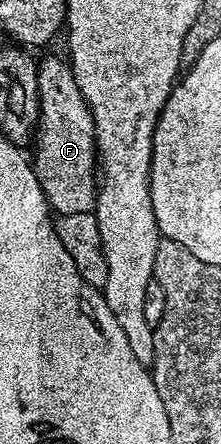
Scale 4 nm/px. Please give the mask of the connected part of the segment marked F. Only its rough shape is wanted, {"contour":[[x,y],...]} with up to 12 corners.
{"contour":[[67,59],[38,64],[36,177],[53,213],[96,207],[92,110]]}

